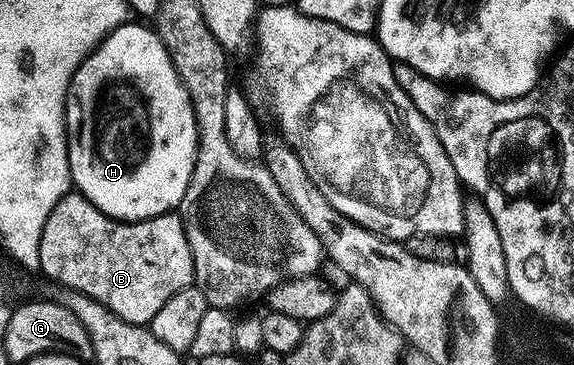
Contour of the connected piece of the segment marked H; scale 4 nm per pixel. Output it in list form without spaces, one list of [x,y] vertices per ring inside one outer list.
[[[124,23],[117,26],[79,64],[79,70],[75,74],[79,77],[79,97],[83,97],[83,137],[79,137],[79,141],[75,141],[75,153],[67,153],[67,158],[71,164],[71,180],[74,188],[84,197],[89,198],[105,216],[120,221],[146,221],[149,217],[178,210],[180,203],[183,202],[183,196],[189,187],[189,179],[193,175],[199,136],[189,91],[185,91],[163,40],[159,38],[158,32],[154,28],[146,29],[143,25],[131,24]]]

